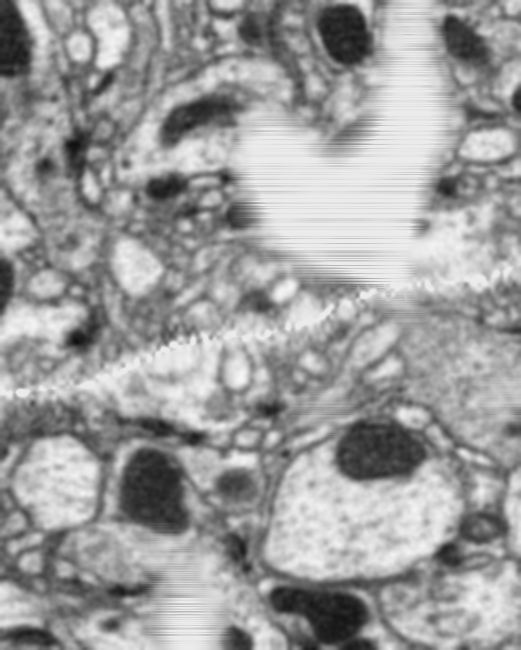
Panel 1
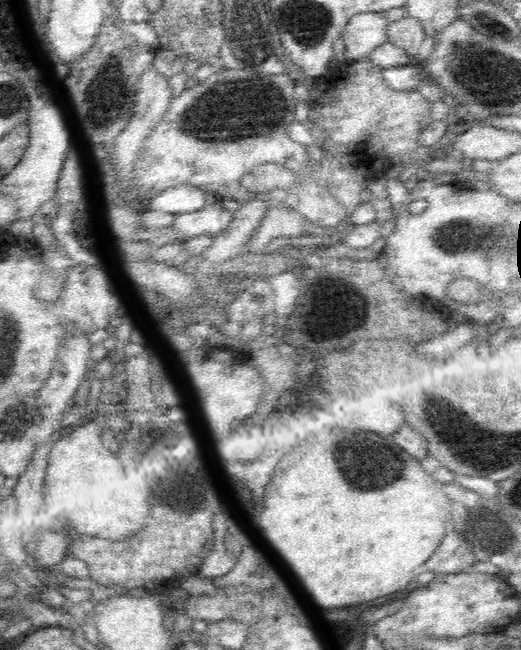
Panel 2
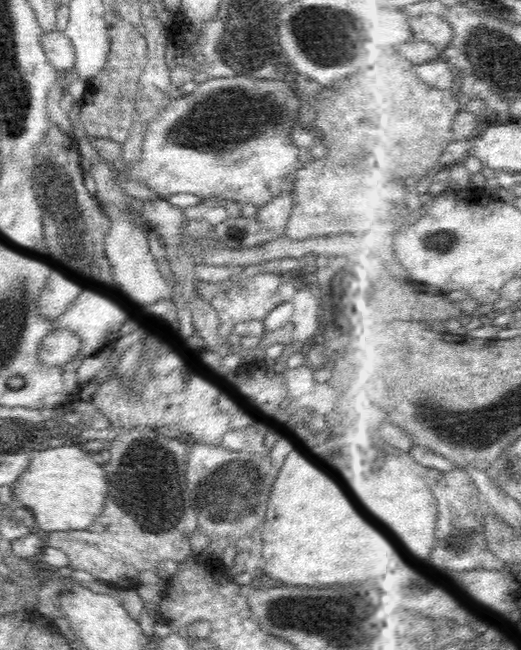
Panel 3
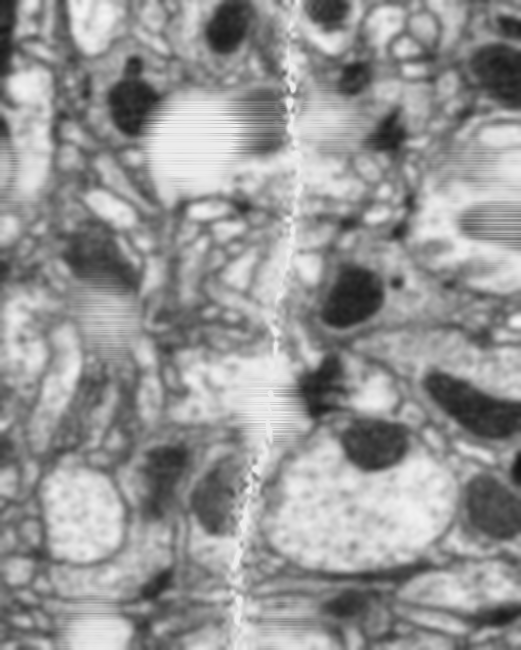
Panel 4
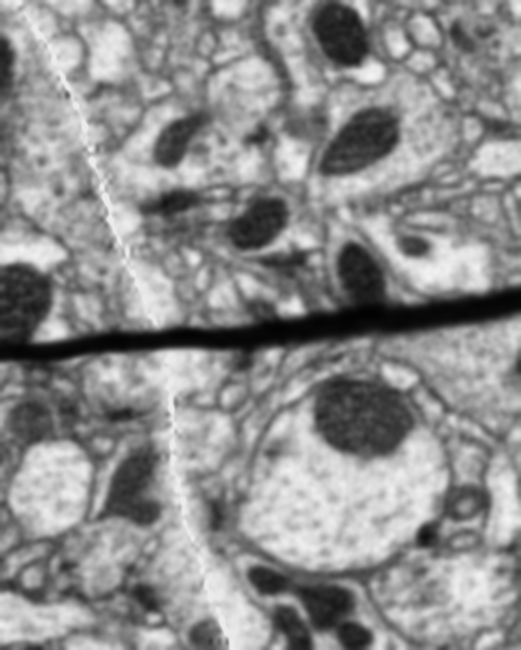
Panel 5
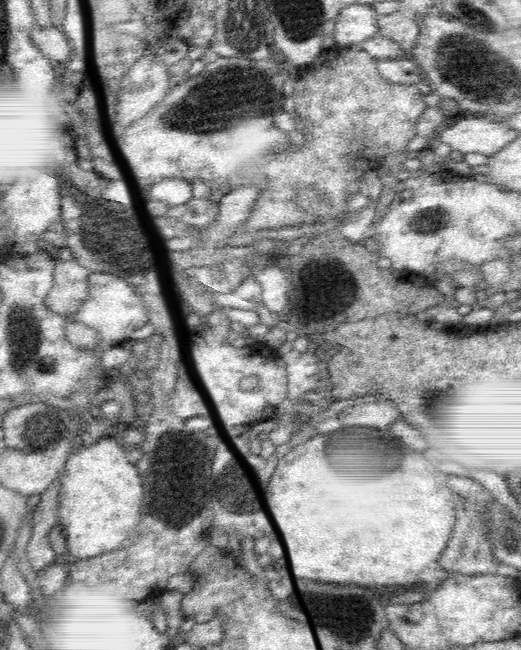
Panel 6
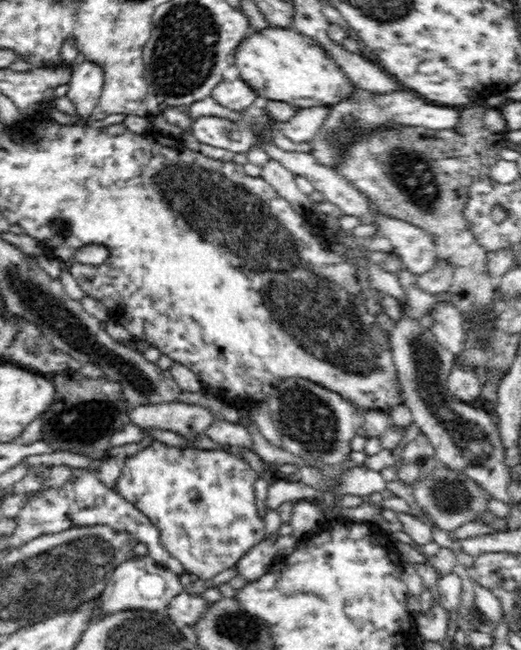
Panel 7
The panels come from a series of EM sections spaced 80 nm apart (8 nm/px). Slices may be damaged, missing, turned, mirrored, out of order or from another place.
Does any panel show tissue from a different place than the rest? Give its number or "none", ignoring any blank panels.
7

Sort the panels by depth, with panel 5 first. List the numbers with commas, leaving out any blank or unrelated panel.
5, 1, 3, 6, 2, 4

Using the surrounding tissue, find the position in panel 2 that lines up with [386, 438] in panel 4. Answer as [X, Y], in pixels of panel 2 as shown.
[383, 458]

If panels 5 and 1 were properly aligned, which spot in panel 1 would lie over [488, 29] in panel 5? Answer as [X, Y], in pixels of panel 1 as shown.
[479, 23]

